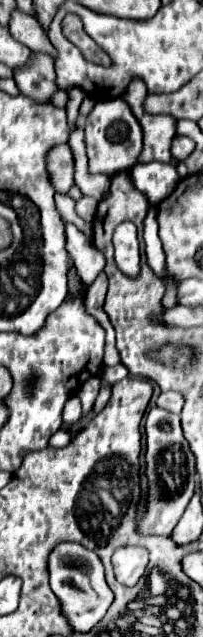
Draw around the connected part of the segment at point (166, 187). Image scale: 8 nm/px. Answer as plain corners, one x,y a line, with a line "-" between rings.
137,163
133,169
133,179
137,189
149,199
151,205
159,205
165,201
181,181
181,177
175,171
175,165
167,163

